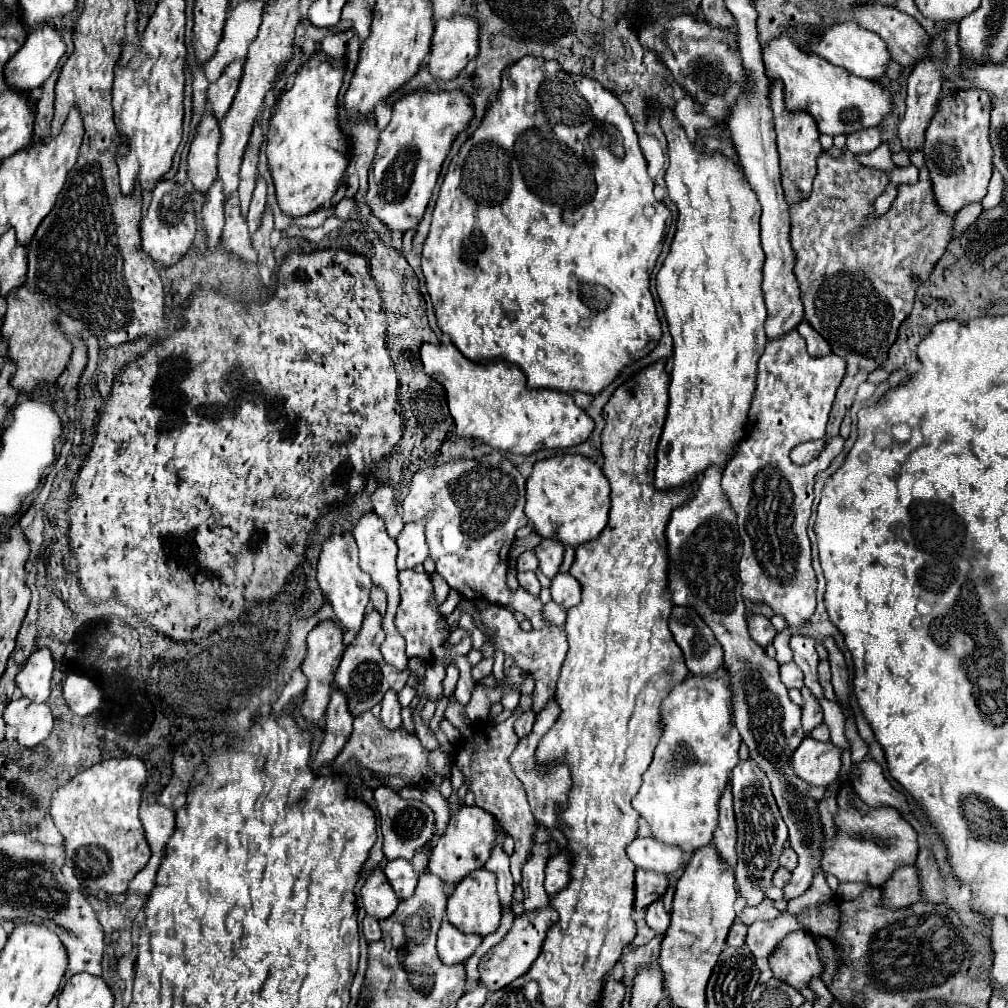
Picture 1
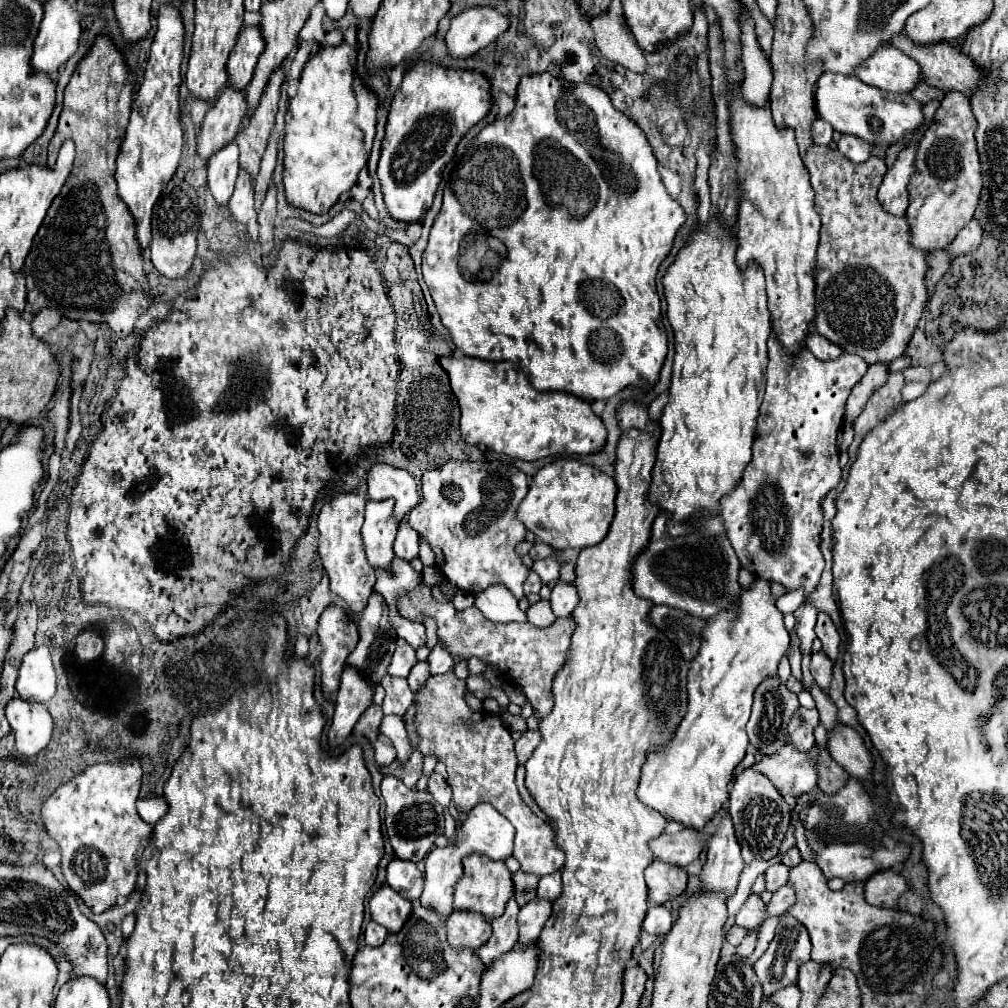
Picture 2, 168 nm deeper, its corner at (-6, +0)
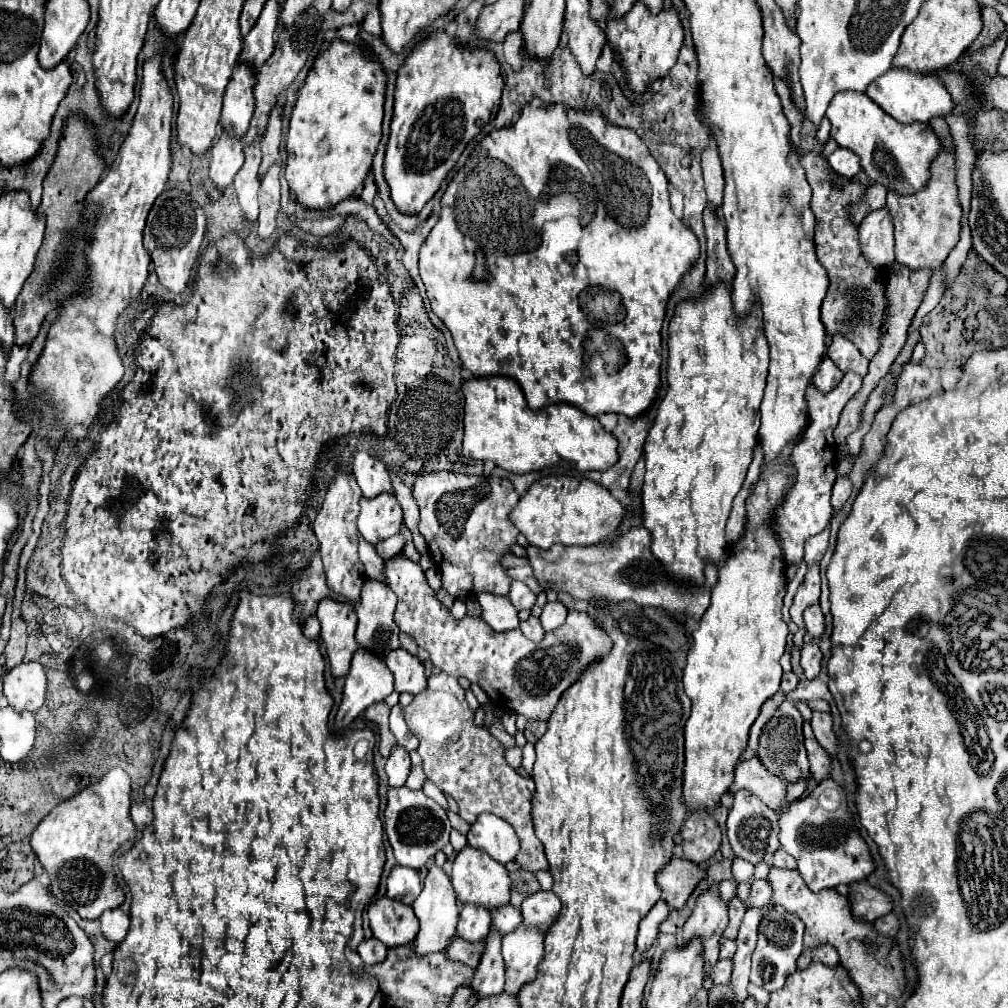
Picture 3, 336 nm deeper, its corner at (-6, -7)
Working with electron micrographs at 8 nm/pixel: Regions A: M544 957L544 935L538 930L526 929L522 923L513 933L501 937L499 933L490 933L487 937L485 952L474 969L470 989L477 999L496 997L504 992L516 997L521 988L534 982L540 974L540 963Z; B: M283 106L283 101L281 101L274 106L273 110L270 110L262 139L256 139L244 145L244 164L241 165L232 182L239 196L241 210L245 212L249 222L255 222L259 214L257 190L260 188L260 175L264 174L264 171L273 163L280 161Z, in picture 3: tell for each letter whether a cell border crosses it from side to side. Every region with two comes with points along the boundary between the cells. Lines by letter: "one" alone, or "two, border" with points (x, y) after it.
A: two, border (502, 937), (501, 960), (504, 964), (504, 990)
B: two, border (259, 140), (261, 152), (261, 160), (257, 172), (259, 175)

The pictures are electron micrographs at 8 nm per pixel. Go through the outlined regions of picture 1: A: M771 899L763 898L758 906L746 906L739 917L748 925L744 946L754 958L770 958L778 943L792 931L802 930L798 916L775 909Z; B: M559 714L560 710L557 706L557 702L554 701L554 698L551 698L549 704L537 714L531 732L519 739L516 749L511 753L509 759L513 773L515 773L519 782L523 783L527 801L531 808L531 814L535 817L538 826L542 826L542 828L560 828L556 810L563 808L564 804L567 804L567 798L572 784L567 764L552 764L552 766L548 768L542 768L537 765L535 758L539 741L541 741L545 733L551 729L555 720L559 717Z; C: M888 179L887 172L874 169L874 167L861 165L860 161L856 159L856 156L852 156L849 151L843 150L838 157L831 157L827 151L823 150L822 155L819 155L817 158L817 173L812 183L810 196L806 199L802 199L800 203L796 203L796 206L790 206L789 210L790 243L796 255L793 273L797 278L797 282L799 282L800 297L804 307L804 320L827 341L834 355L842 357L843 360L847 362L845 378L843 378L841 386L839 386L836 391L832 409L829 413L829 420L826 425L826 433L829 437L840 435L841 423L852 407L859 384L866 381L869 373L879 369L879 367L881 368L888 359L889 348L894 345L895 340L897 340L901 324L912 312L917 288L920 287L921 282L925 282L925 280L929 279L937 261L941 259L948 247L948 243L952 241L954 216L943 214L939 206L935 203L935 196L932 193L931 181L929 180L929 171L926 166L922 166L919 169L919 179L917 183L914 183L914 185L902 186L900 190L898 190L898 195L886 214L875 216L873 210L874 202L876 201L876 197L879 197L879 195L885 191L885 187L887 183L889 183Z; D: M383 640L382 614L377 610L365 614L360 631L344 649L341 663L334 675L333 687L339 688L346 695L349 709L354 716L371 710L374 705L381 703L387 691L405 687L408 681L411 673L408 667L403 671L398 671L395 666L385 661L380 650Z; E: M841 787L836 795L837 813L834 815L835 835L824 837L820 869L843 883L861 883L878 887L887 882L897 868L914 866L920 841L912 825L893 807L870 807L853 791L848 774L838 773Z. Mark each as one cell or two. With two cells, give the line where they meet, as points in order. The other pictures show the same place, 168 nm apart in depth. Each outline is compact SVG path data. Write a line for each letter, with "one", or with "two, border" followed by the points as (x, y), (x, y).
A: two, border (780, 914), (771, 920), (755, 920), (748, 925)
B: one
C: one
D: one
E: one

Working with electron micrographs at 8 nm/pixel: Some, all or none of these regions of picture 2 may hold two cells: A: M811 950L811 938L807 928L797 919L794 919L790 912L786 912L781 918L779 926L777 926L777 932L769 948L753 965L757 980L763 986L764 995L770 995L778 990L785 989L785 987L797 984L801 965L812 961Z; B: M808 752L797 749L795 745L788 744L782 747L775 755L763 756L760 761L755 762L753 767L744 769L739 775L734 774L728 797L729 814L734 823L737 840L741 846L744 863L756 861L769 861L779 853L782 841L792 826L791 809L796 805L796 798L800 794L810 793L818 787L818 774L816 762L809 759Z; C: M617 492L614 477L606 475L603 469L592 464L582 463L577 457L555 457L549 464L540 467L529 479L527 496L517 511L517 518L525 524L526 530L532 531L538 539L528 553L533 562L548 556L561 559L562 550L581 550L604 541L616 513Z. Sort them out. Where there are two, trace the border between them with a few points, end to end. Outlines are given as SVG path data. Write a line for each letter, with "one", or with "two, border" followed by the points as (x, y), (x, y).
A: one
B: two, border (753, 767), (772, 782), (791, 808)
C: two, border (537, 541), (545, 542), (560, 553)

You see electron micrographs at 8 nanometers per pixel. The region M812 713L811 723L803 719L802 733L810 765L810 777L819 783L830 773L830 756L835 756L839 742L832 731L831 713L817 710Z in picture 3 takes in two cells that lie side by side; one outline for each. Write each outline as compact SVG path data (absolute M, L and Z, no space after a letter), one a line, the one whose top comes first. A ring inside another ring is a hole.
M817 710L812 712L813 718L811 718L811 728L816 738L817 743L827 751L828 755L836 754L838 750L838 738L832 731L832 717L831 713L827 712L817 712Z
M803 719L802 733L810 765L810 777L815 778L816 782L821 782L828 777L831 769L830 755L817 743L812 732L809 720Z

